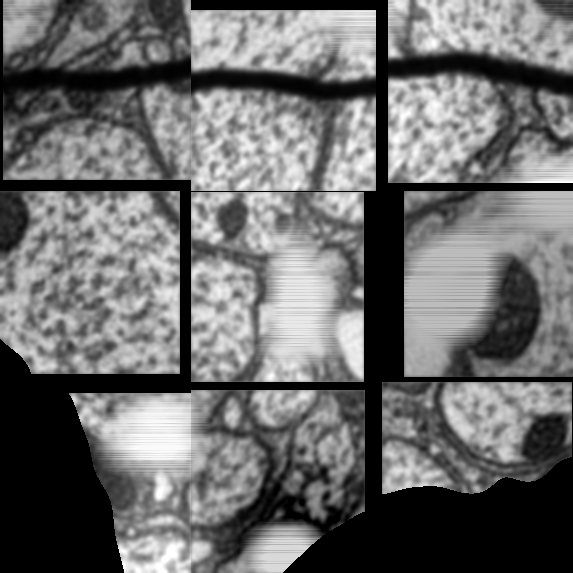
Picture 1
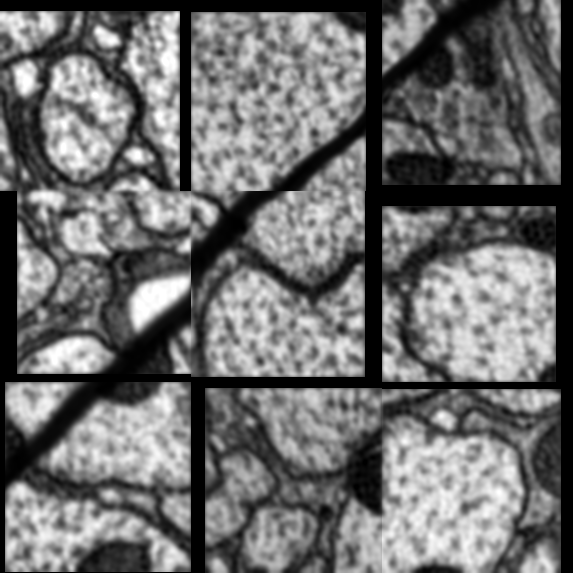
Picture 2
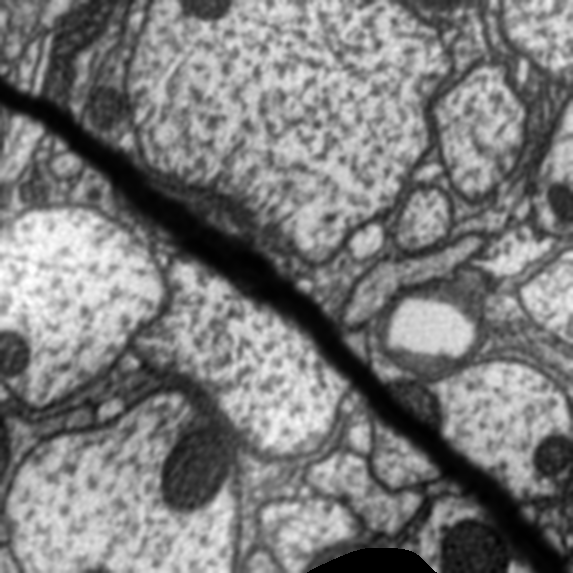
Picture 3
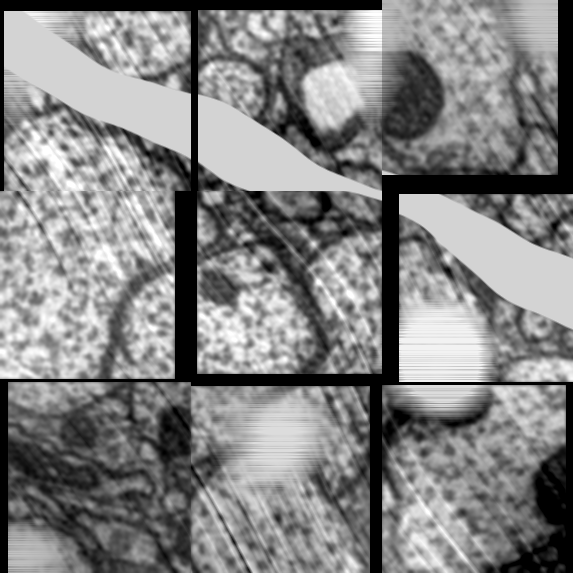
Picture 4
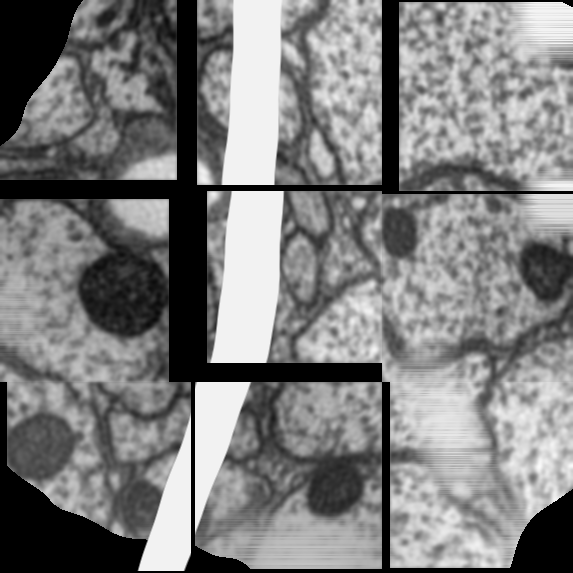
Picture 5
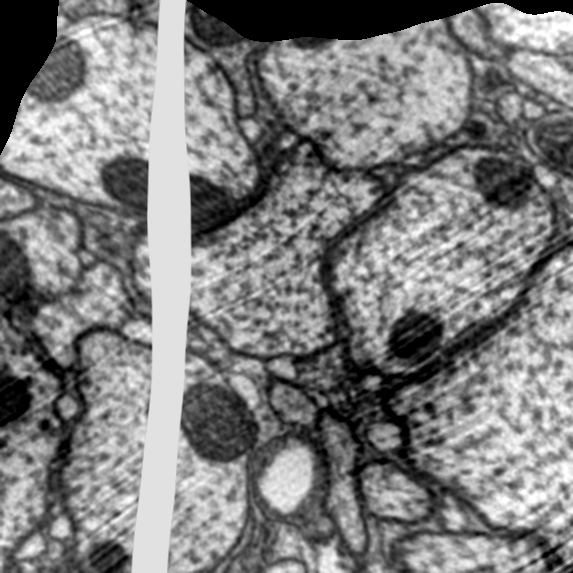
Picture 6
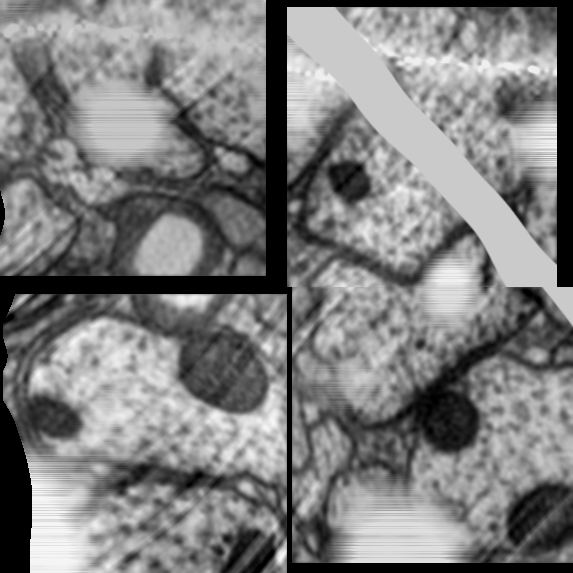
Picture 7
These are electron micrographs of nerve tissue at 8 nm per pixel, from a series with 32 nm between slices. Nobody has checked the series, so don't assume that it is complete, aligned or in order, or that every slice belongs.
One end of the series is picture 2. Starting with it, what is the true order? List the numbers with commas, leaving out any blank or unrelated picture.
2, 1, 4, 7, 5, 3, 6

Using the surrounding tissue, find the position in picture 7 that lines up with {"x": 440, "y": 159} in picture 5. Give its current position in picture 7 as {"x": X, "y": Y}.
{"x": 341, "y": 108}

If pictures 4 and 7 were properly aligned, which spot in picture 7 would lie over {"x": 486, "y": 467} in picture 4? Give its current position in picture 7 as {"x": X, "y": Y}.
{"x": 524, "y": 441}

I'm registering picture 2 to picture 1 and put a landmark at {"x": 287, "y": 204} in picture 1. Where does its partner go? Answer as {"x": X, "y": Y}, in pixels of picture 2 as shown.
{"x": 251, "y": 239}

